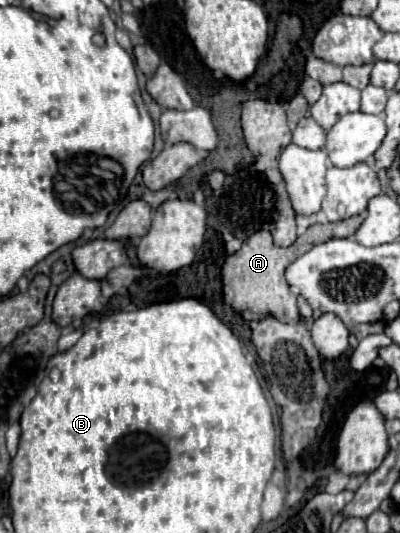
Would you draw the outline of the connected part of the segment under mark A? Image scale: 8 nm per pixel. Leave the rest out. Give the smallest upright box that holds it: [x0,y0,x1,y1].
[222,215,362,321]

